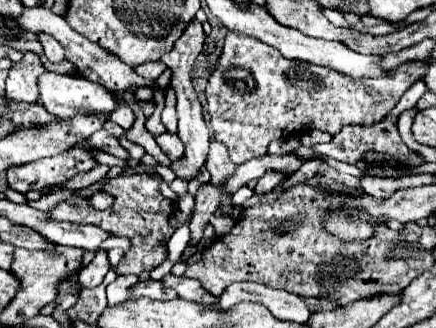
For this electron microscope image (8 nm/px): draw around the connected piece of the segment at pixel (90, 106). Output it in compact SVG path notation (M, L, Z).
M44 73L38 77L38 87L40 87L40 105L52 113L58 119L68 119L74 117L78 113L82 115L90 115L90 113L112 113L120 103L118 103L118 95L114 95L112 91L104 89L102 85L82 79L82 77L74 77L74 75L60 75L60 73Z

